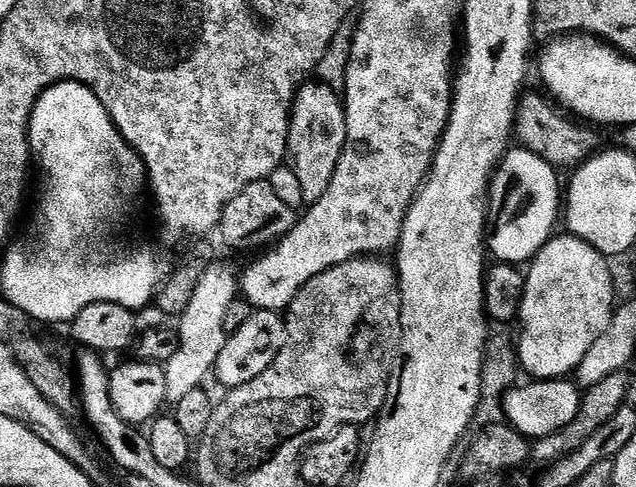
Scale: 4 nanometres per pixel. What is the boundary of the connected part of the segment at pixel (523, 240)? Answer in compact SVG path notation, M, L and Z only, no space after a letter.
M522 149L508 150L495 168L491 177L489 188L489 234L485 243L495 254L494 258L500 263L526 264L535 258L536 253L552 238L555 227L555 218L561 215L561 187L559 191L559 179L556 168L550 167L537 153Z

